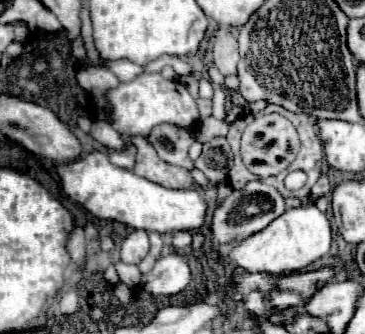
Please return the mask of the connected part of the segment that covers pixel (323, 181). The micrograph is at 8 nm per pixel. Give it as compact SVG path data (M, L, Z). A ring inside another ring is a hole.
M322 175L318 181L316 181L316 185L312 187L312 191L310 191L310 203L316 203L322 195L326 195L330 191L330 185L328 185L328 177L326 175Z

